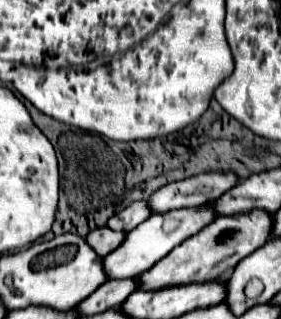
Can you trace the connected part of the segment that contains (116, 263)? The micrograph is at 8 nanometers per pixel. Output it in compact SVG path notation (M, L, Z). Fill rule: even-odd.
M206 205L154 213L150 219L146 219L126 235L122 247L114 249L110 255L104 257L104 271L108 273L110 279L128 279L128 277L140 275L142 271L146 271L146 267L154 267L154 263L158 263L162 255L168 255L174 247L178 247L182 239L188 239L190 235L194 235L194 231L202 231L202 227L206 227L206 223L212 223L216 217L218 215L214 215L214 211L210 211L210 207Z

